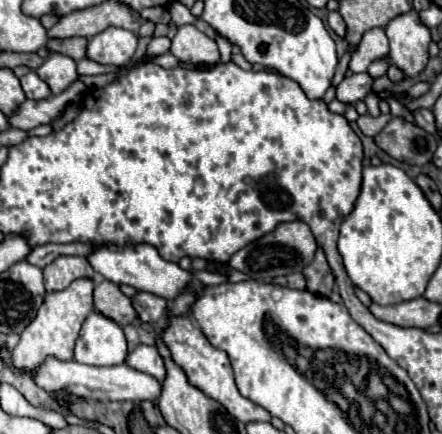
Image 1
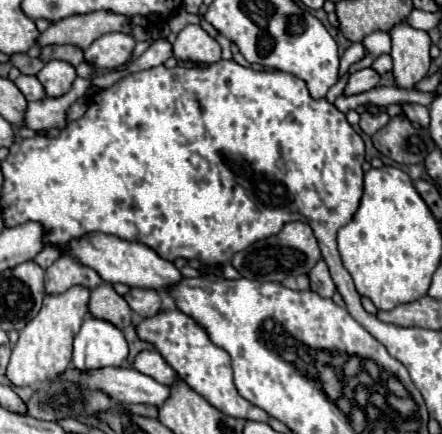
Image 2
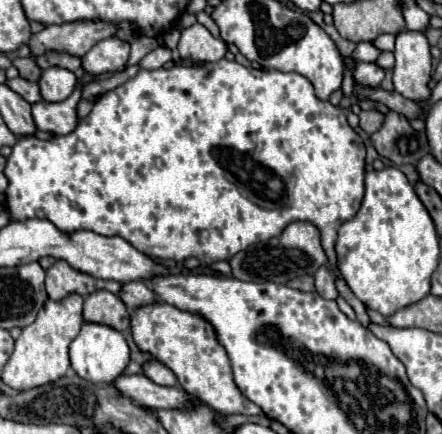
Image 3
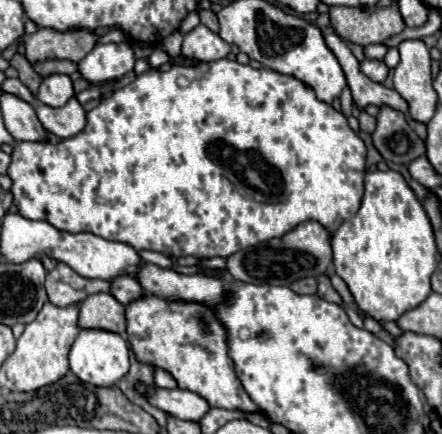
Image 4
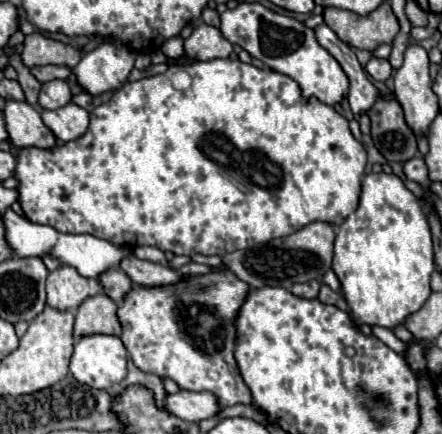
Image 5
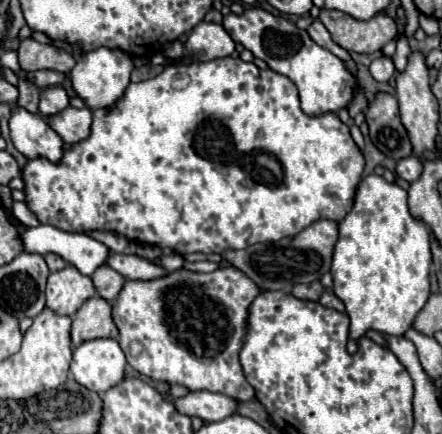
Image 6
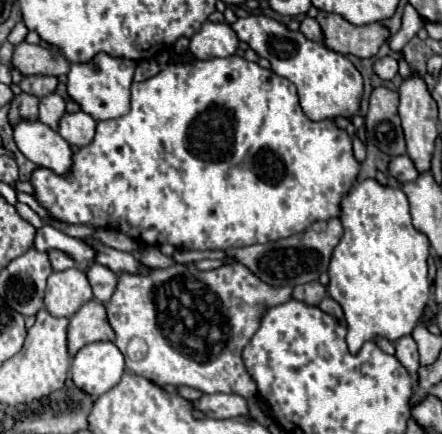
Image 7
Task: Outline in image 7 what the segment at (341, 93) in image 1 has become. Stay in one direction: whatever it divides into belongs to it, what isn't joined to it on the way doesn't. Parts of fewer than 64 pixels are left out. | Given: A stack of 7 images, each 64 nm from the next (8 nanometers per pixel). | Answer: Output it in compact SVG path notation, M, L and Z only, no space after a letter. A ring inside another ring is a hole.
M384 56L378 58L374 62L374 72L382 78L382 80L392 80L398 74L398 60L392 56Z

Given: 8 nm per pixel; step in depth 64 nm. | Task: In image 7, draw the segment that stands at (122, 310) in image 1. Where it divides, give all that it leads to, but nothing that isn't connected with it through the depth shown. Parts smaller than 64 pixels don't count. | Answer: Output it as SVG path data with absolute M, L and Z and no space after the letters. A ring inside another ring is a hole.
M90 300L70 318L70 324L68 324L68 354L70 354L70 358L74 358L76 352L80 348L84 348L86 344L102 342L102 340L112 342L114 332L108 324L104 304Z

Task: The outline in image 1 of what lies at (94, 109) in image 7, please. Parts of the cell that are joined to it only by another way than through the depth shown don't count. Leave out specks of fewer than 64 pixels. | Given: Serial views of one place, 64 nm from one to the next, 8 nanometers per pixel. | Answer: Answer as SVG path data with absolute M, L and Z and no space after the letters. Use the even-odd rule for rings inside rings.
M106 28L88 42L86 56L98 64L126 66L132 60L136 46L138 38L134 32L122 28Z

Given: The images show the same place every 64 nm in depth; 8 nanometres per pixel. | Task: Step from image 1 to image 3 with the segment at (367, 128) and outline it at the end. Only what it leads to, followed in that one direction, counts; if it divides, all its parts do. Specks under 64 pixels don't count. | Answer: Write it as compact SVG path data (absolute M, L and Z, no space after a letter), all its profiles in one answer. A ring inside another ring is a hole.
M368 110L368 112L360 112L360 128L366 134L374 134L384 122L384 114L376 112L376 110Z

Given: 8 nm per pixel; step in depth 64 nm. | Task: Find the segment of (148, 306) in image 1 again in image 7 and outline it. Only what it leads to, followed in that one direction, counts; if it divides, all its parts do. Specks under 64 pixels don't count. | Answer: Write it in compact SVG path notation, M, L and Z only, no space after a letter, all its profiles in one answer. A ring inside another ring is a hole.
M92 264L92 268L88 268L88 272L86 272L86 278L88 278L90 286L92 286L94 298L98 302L108 302L114 288L116 288L118 274L112 272L110 268L102 266L102 264Z

